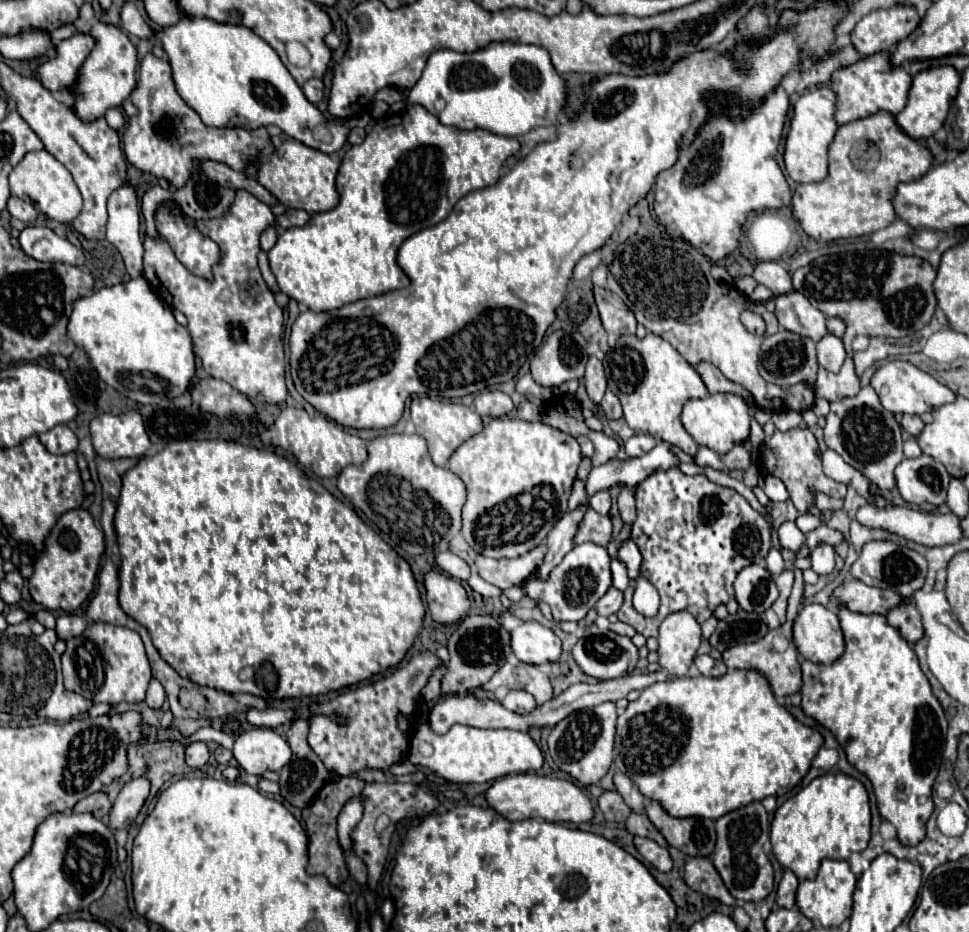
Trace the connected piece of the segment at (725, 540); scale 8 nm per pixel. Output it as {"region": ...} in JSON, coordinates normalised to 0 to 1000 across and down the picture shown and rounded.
{"region":[[[700,503],[677,505],[677,510],[671,510],[669,514],[665,514],[665,518],[656,520],[654,533],[656,533],[658,555],[652,563],[650,578],[658,585],[663,593],[660,617],[669,621],[681,636],[681,653],[675,662],[660,660],[652,651],[652,636],[654,636],[656,623],[650,623],[650,630],[644,634],[644,649],[638,656],[638,664],[652,671],[665,683],[679,683],[679,673],[683,664],[698,656],[714,658],[720,668],[727,668],[729,664],[733,664],[741,649],[745,647],[749,649],[753,643],[757,643],[755,626],[760,617],[776,604],[786,604],[795,591],[797,576],[795,576],[793,559],[782,548],[778,548],[772,542],[772,538],[766,531],[762,531],[757,525],[743,523],[735,518],[729,510],[712,512]]]}

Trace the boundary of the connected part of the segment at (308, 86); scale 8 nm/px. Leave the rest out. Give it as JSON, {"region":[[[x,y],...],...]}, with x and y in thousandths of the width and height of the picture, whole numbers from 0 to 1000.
{"region":[[[320,85],[312,91],[312,98],[320,111],[328,111],[334,104],[334,89],[332,85]]]}

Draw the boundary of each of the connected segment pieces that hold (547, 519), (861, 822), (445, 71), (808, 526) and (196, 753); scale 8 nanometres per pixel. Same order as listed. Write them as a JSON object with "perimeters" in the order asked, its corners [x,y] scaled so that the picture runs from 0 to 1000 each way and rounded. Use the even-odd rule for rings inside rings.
{"perimeters":[[[[533,447],[508,450],[493,467],[479,473],[464,490],[464,505],[481,520],[481,540],[477,544],[477,576],[483,587],[499,598],[530,600],[559,585],[566,570],[586,548],[586,533],[601,495],[599,477],[592,469],[574,462],[557,452],[545,454]]],[[[850,829],[838,836],[830,847],[826,847],[819,855],[815,855],[809,864],[801,868],[795,885],[797,913],[803,926],[809,932],[815,932],[824,943],[840,943],[848,922],[875,922],[877,915],[892,913],[892,909],[896,907],[896,896],[898,896],[896,851],[885,836],[871,829]]],[[[506,46],[504,50],[489,57],[473,55],[450,55],[444,59],[433,87],[417,104],[421,113],[436,113],[448,121],[448,108],[458,106],[458,117],[450,121],[458,134],[469,134],[473,138],[502,138],[520,147],[543,145],[557,134],[574,134],[586,104],[586,93],[580,80],[572,74],[568,57],[557,48],[537,48],[537,46]]],[[[848,548],[848,550],[828,550],[824,553],[824,557],[819,559],[821,565],[828,570],[828,572],[836,572],[840,568],[844,568],[846,563],[854,561],[857,559],[857,548]]],[[[200,795],[192,802],[192,819],[200,825],[204,823],[211,823],[215,819],[215,812],[217,812],[217,806],[215,806],[215,799],[208,797],[208,795]]]]}

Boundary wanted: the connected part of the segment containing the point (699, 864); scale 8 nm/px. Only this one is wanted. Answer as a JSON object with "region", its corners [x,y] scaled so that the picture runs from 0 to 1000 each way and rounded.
{"region":[[[708,920],[706,922],[706,945],[712,954],[741,965],[747,971],[760,973],[760,965],[755,965],[755,960],[751,958],[751,954],[747,952],[741,935],[735,930],[733,922],[718,922],[718,920]]]}

